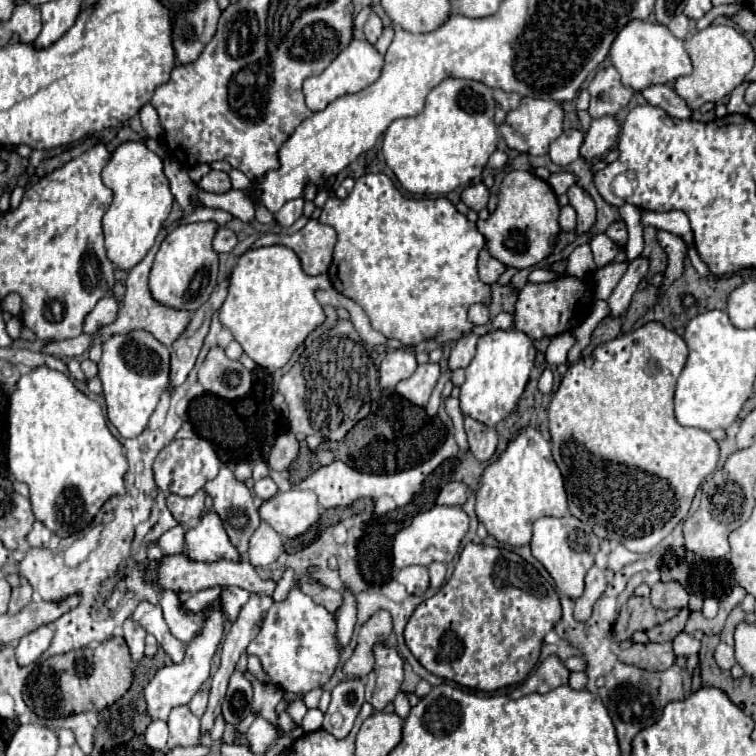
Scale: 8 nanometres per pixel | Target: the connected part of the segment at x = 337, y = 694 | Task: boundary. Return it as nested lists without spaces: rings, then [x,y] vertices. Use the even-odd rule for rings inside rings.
[[[347,679],[341,681],[331,691],[331,705],[325,713],[323,731],[329,731],[335,739],[345,739],[353,729],[355,717],[365,703],[365,685],[361,679]]]

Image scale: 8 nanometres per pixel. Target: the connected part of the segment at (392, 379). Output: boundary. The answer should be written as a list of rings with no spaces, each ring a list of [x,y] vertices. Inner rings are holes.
[[[389,351],[383,361],[381,361],[381,387],[387,387],[387,389],[393,389],[399,381],[407,379],[413,375],[413,371],[417,369],[417,361],[415,361],[415,355],[413,353],[407,353],[407,351]]]

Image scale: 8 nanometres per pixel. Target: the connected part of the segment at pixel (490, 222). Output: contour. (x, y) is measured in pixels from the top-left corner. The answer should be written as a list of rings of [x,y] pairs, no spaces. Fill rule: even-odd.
[[[511,171],[503,177],[499,187],[499,203],[487,221],[477,221],[477,229],[487,237],[491,257],[505,267],[527,269],[541,263],[553,251],[553,243],[561,233],[559,205],[553,189],[547,181],[535,177],[529,171]]]

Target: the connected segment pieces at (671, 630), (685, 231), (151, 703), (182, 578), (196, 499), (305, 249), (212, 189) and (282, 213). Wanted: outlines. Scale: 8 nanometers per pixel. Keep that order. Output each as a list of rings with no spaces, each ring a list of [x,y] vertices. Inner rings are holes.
[[[683,607],[683,609],[679,611],[679,615],[675,615],[673,619],[669,619],[669,621],[665,621],[665,623],[661,623],[661,625],[657,625],[657,627],[649,629],[649,631],[647,631],[649,641],[651,641],[651,643],[665,643],[665,641],[673,641],[673,639],[683,631],[687,617],[689,617],[689,609],[687,609],[687,607]]]
[[[643,211],[641,213],[641,225],[653,225],[653,227],[659,227],[663,231],[669,231],[669,233],[681,237],[687,245],[693,241],[689,219],[681,211],[669,211],[669,213]]]
[[[219,603],[209,605],[207,615],[205,615],[205,623],[203,623],[203,631],[201,631],[201,635],[197,639],[193,639],[187,645],[185,659],[181,663],[177,663],[177,665],[167,665],[167,667],[163,667],[163,669],[159,669],[155,673],[155,677],[149,681],[149,685],[143,691],[145,693],[145,701],[147,701],[147,715],[151,719],[167,721],[169,711],[173,707],[187,705],[191,701],[191,697],[201,689],[201,685],[209,679],[211,659],[213,659],[217,643],[219,643],[219,639],[223,635],[223,623],[225,623],[225,615],[223,615]]]
[[[171,555],[171,557],[163,557],[163,561],[157,565],[157,571],[147,571],[147,575],[151,581],[159,579],[163,589],[171,589],[175,593],[197,593],[201,589],[209,589],[215,585],[221,585],[221,587],[235,585],[235,587],[247,589],[249,593],[255,593],[255,595],[273,595],[273,591],[277,587],[277,581],[261,579],[257,575],[257,571],[253,569],[253,565],[249,563],[249,559],[243,559],[241,563],[233,563],[233,561],[197,563],[185,555]]]
[[[203,489],[197,491],[193,497],[181,497],[181,495],[173,495],[173,493],[167,497],[167,507],[181,525],[199,519],[203,513],[203,505],[205,505]]]
[[[311,219],[301,231],[293,235],[275,235],[275,233],[263,235],[251,245],[251,249],[265,245],[285,245],[299,255],[307,275],[321,275],[327,273],[331,265],[335,241],[337,241],[337,233],[333,227]]]
[[[209,171],[199,181],[199,187],[203,191],[209,191],[209,193],[227,193],[231,189],[231,179],[225,171]]]
[[[293,199],[293,201],[287,201],[277,213],[275,213],[275,219],[281,227],[291,227],[299,217],[303,215],[303,199]]]

